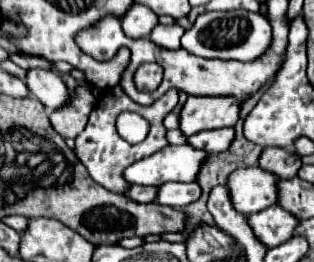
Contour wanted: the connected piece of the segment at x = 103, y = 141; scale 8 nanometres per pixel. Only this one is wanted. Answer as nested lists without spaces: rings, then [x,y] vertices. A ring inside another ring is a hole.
[[[110,87],[102,91],[102,97],[98,97],[96,107],[90,113],[90,121],[86,125],[86,129],[76,137],[76,155],[78,159],[84,163],[84,167],[88,169],[88,173],[92,175],[92,179],[96,183],[100,183],[102,187],[114,191],[114,193],[124,193],[130,189],[128,181],[124,181],[124,169],[156,151],[160,151],[162,147],[168,145],[166,141],[166,127],[164,127],[164,117],[178,105],[178,91],[170,89],[168,93],[164,93],[164,97],[160,97],[156,103],[148,105],[148,107],[140,107],[138,103],[134,103],[124,91],[122,87]],[[122,111],[134,111],[138,115],[142,115],[148,123],[150,123],[150,133],[148,137],[138,143],[138,145],[128,145],[116,131],[116,117]]]

